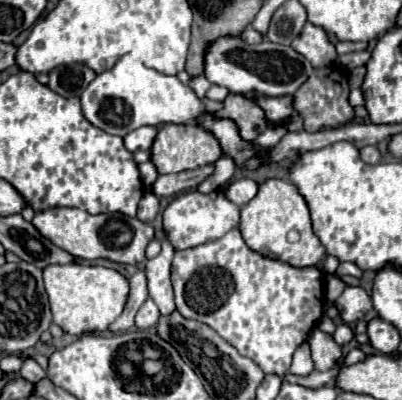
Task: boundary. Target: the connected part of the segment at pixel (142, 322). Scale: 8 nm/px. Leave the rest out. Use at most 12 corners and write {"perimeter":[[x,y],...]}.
{"perimeter":[[147,298],[135,316],[139,330],[157,326],[159,308]]}

